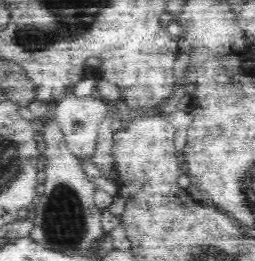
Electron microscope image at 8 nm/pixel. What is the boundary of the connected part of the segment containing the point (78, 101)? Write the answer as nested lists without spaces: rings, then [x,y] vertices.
[[[65,94],[57,98],[57,105],[54,113],[48,119],[52,119],[55,125],[61,129],[68,149],[79,158],[91,158],[95,151],[97,131],[99,124],[109,115],[109,106],[103,98],[97,97],[76,97]]]

